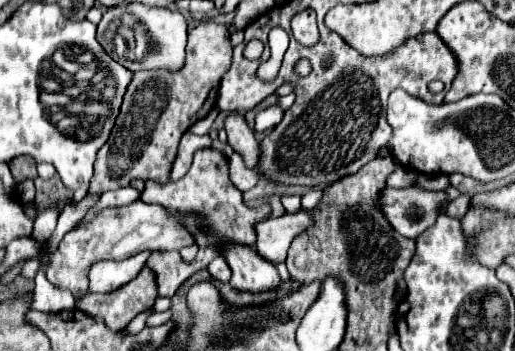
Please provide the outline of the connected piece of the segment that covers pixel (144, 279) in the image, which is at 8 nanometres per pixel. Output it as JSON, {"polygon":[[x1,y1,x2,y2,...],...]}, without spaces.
{"polygon":[[144,266,134,280,120,286,118,290,86,296,76,306,93,318,106,320,112,330,120,330,126,328,136,314,150,308,156,298,156,274,148,266]]}

